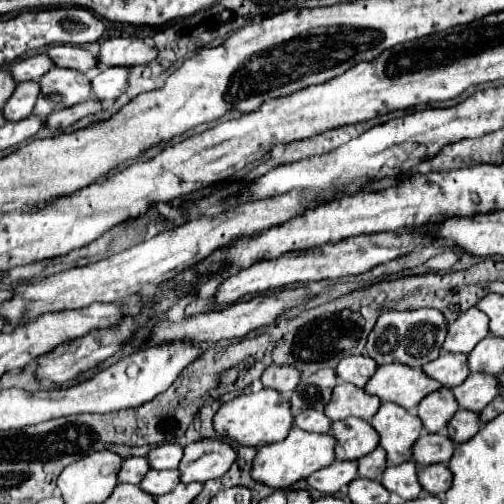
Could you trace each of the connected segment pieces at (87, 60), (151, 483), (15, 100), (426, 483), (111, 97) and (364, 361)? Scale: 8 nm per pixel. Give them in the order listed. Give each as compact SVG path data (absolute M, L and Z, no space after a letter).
M55 45L49 47L47 53L51 55L51 59L55 59L55 63L57 63L59 67L69 67L69 69L83 71L83 73L87 73L89 69L99 67L97 55L93 55L93 53L87 51L85 47Z
M151 469L145 475L145 479L141 481L141 487L147 493L159 497L159 495L171 493L179 485L179 481L181 479L179 479L179 471L177 469L173 469L173 471L155 471L155 469Z
M37 81L19 83L17 89L15 89L15 95L11 95L7 105L3 107L7 121L19 121L19 119L25 119L27 115L31 115L33 107L37 103L39 91L41 91L41 87L39 87Z
M427 465L419 469L419 479L421 485L427 493L431 495L443 495L449 491L451 487L451 471L447 469L447 465Z
M107 67L91 81L91 89L105 103L113 103L121 93L127 91L127 85L129 85L127 67Z
M345 355L337 365L335 373L339 379L365 387L365 383L375 375L377 363L369 355Z

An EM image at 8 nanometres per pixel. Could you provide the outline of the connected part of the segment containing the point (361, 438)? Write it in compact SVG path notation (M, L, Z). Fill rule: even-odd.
M359 417L335 421L331 425L331 433L337 437L337 459L361 459L379 445L379 433L371 427L369 421Z

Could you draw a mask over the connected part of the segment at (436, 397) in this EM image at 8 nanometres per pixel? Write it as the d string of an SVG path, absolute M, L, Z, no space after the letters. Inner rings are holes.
M441 387L417 405L417 415L429 433L441 433L457 409L459 405L453 391L449 387Z

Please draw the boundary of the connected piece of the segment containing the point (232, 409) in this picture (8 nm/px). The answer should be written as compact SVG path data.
M261 389L261 391L249 393L249 395L243 393L219 407L219 411L213 417L213 425L215 425L217 435L221 435L221 437L235 439L241 445L263 447L267 443L285 439L287 433L291 431L291 427L293 427L291 403L275 389Z

